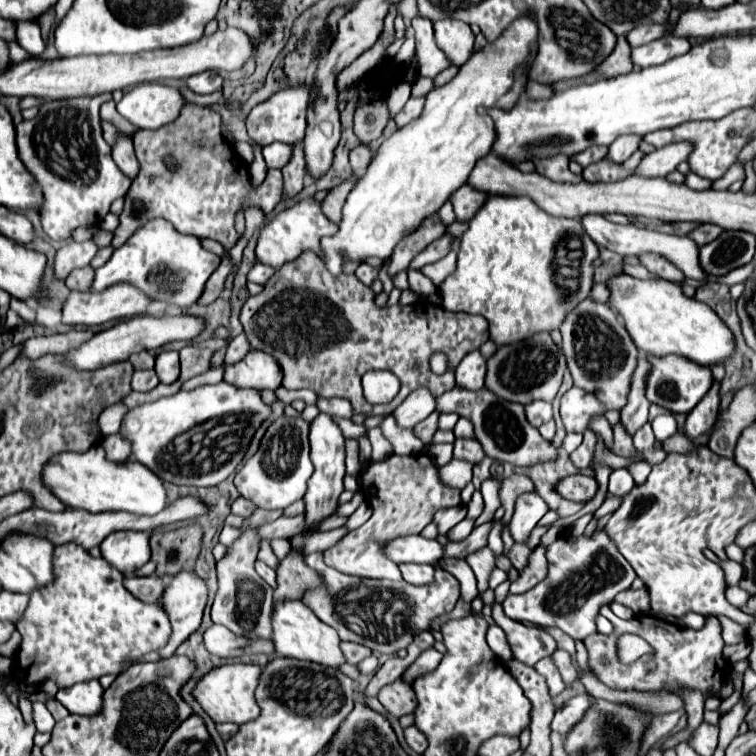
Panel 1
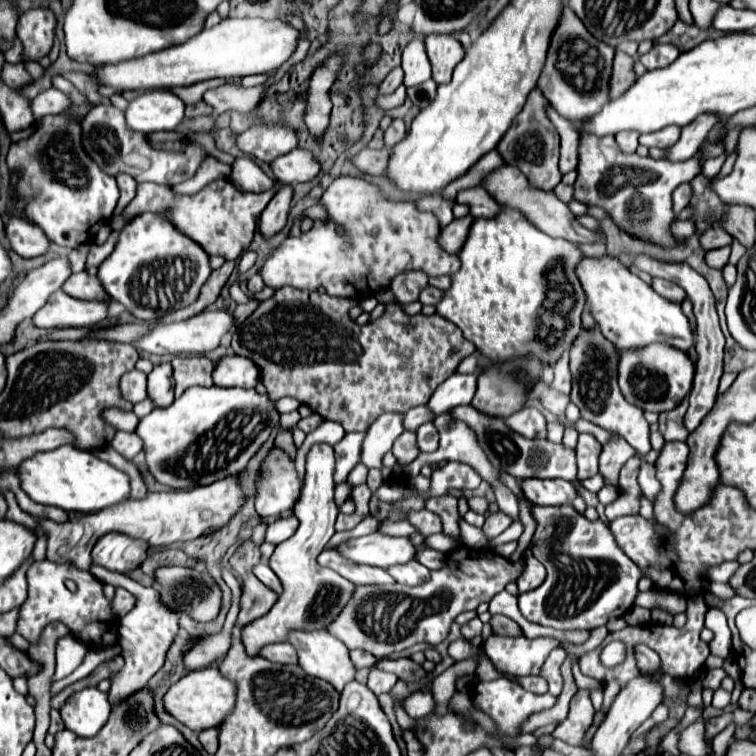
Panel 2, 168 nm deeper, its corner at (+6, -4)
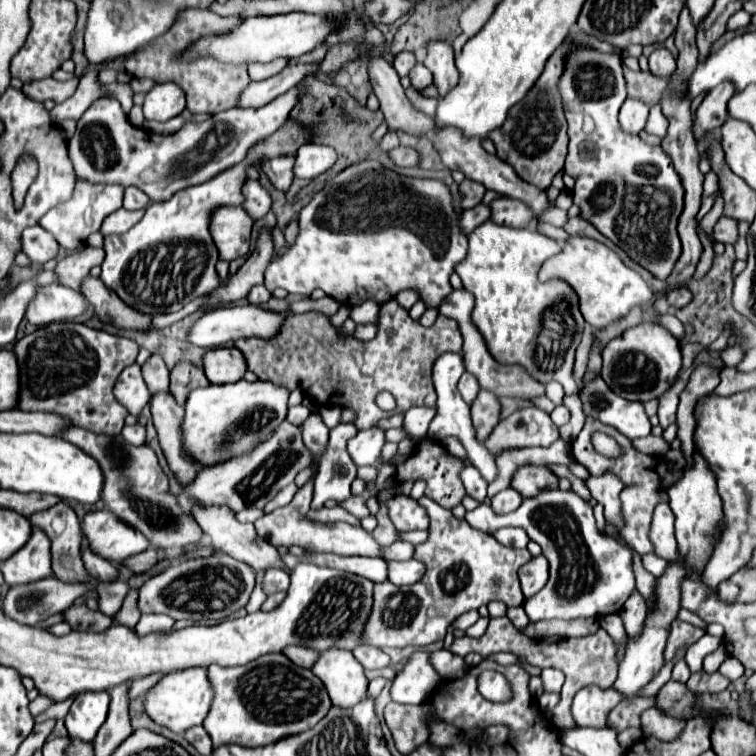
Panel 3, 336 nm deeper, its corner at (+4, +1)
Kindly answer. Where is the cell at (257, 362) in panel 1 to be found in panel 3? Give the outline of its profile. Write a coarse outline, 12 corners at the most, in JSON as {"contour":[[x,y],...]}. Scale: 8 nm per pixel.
{"contour":[[235,347],[209,349],[201,361],[209,383],[233,383],[247,371]]}

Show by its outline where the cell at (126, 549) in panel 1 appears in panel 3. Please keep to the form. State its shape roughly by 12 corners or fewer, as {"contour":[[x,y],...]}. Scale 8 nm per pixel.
{"contour":[[105,509],[87,513],[81,533],[113,563],[149,547],[143,533]]}

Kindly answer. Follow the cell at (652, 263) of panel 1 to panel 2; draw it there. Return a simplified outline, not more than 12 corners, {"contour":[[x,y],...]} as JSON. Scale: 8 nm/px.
{"contour":[[653,278],[655,292],[671,302],[683,302],[685,290],[669,280]]}

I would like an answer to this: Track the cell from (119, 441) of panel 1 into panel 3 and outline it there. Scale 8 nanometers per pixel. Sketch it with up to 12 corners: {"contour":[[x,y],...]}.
{"contour":[[139,423],[121,431],[135,445],[145,443],[145,427]]}

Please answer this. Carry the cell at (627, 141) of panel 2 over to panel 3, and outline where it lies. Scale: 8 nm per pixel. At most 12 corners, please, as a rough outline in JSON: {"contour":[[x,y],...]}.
{"contour":[[625,99],[619,123],[627,133],[645,127],[649,105]]}

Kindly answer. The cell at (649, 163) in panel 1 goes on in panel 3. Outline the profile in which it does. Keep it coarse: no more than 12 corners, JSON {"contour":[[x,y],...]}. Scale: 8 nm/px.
{"contour":[[729,81],[707,93],[695,113],[697,139],[719,129],[729,117]]}

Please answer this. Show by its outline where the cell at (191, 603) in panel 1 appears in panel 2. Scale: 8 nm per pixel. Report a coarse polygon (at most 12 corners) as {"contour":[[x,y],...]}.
{"contour":[[99,564],[101,582],[133,592],[119,620],[121,672],[109,702],[141,690],[161,670],[179,614],[155,588]]}

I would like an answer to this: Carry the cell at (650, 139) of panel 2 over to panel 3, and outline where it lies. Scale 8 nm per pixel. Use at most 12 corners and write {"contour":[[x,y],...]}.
{"contour":[[661,105],[651,107],[645,131],[665,137],[667,117]]}

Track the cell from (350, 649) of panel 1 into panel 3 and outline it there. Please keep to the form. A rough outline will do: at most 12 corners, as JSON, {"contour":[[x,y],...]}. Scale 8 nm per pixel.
{"contour":[[361,645],[353,655],[365,669],[383,669],[389,655],[373,645]]}

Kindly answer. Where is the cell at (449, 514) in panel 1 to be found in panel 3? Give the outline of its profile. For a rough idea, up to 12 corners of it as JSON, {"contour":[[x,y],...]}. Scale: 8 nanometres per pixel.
{"contour":[[411,497],[387,501],[397,531],[429,527],[425,509]]}

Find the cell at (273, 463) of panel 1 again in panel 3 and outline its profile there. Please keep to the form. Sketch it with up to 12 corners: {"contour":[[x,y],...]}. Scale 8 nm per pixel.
{"contour":[[287,485],[265,505],[265,513],[287,505],[297,485]]}

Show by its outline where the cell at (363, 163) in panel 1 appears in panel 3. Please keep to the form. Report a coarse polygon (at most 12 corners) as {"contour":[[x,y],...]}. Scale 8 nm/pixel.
{"contour":[[397,147],[389,157],[399,167],[417,167],[421,157],[415,149]]}

